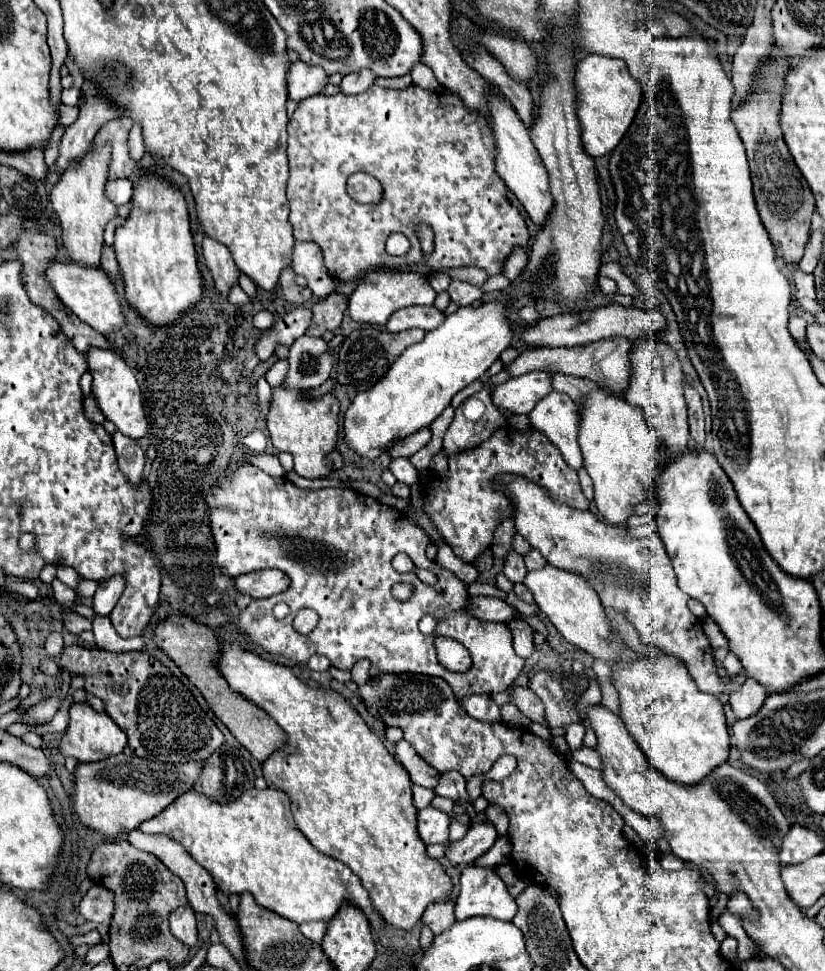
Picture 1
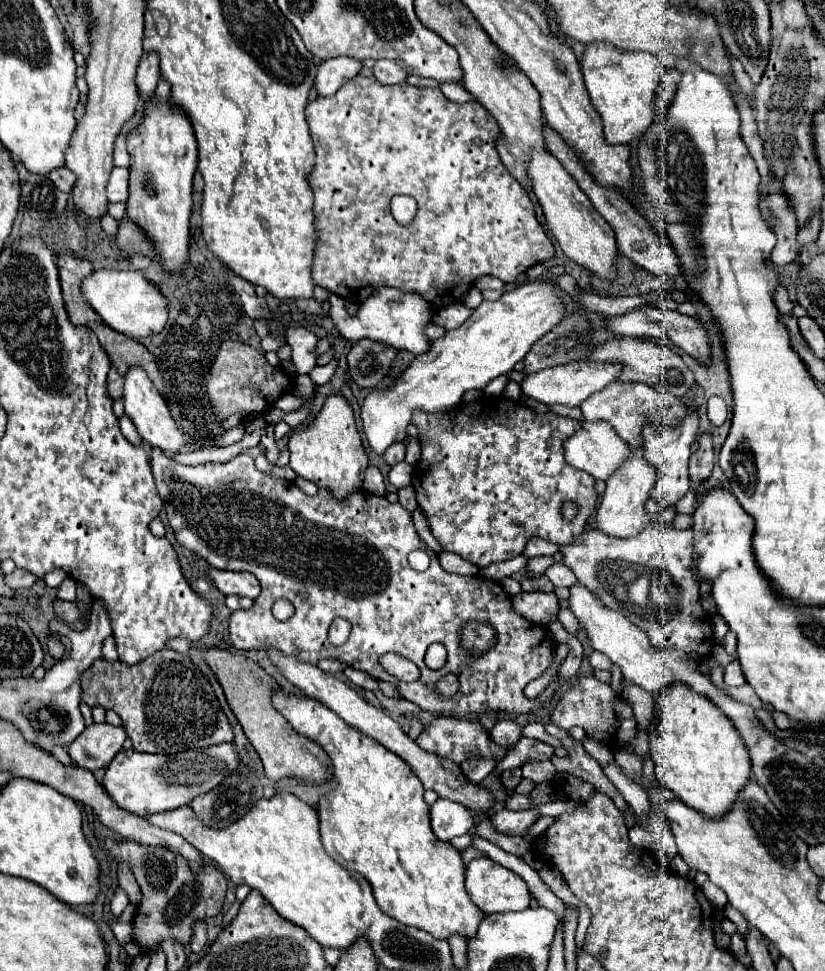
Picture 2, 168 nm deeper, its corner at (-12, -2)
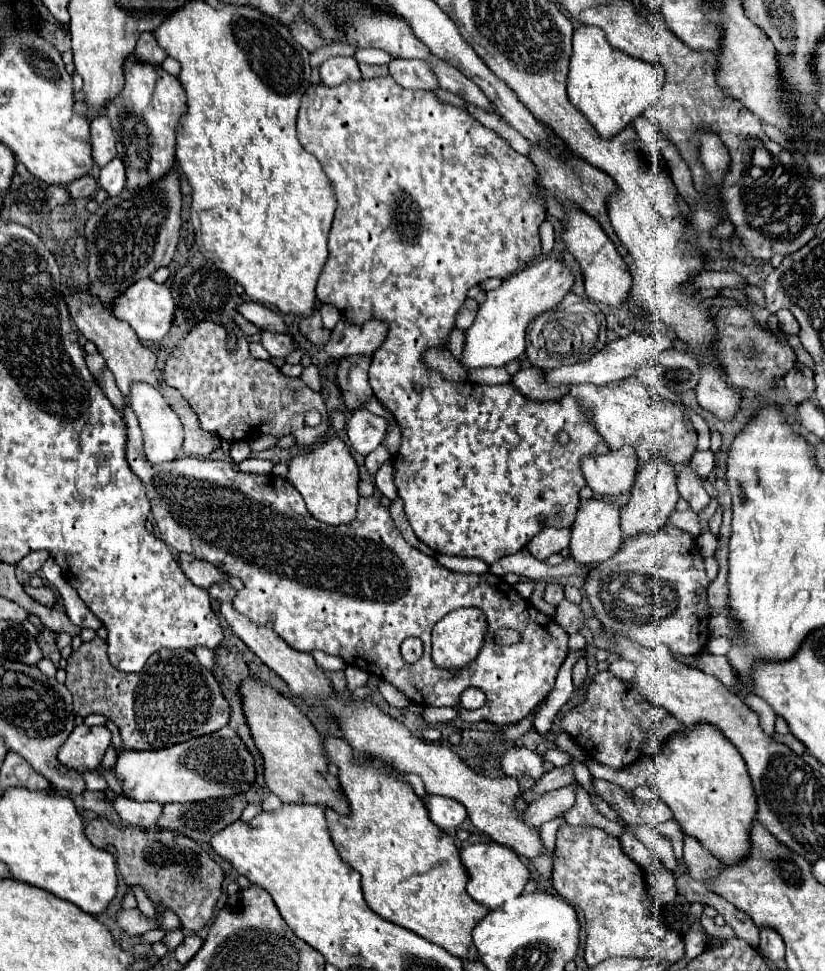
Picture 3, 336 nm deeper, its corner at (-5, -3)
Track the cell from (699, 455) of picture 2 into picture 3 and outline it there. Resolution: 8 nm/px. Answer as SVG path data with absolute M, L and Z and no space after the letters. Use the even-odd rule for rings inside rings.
M685 465L679 479L677 479L679 495L689 503L689 509L695 511L695 513L703 511L711 501L711 497L707 495L703 483L705 481L691 469L691 465Z

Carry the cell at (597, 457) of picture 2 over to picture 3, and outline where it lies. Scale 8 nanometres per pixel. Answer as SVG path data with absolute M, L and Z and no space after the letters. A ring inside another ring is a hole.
M625 445L619 451L605 455L591 455L583 459L583 473L587 485L597 495L625 495L631 493L639 459L633 447Z

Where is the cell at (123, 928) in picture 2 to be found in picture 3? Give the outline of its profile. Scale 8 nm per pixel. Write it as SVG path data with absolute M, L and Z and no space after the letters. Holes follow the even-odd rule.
M139 909L121 911L119 917L117 917L117 923L119 923L119 927L121 927L127 935L143 935L143 933L147 933L147 931L157 929L157 921L145 917Z

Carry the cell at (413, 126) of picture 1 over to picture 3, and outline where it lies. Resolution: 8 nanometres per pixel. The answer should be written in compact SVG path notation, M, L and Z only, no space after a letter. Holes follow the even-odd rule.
M377 77L377 79L361 79L361 81L345 81L337 87L327 87L323 83L317 83L305 91L301 97L301 107L297 114L297 136L299 143L305 147L305 151L313 153L317 161L323 165L323 171L327 177L331 177L335 185L337 195L337 211L333 219L333 227L329 233L329 259L327 265L317 281L317 299L321 303L329 303L339 309L339 313L349 323L365 323L369 319L379 319L387 325L387 337L383 345L373 353L371 369L369 369L369 383L375 393L375 397L383 403L385 409L389 409L401 429L401 447L397 455L393 457L393 479L395 487L399 491L399 497L405 503L405 515L415 531L415 535L427 543L431 549L443 555L457 555L457 557L477 557L491 565L503 555L517 553L523 549L541 529L539 517L543 515L549 527L571 527L575 521L575 513L579 509L579 491L587 485L583 471L581 471L581 457L587 455L603 455L609 451L607 443L595 433L595 427L591 425L591 413L585 409L579 409L579 403L575 397L565 395L559 401L531 401L523 397L515 385L503 383L503 385L481 385L481 383L469 383L463 381L463 385L451 385L451 381L443 381L441 373L435 373L425 361L423 355L427 349L447 349L447 337L451 329L455 329L455 313L467 299L467 291L483 283L489 277L501 277L507 279L509 275L517 273L525 263L531 261L531 257L541 255L541 239L539 239L539 225L545 221L545 205L543 201L535 201L531 193L527 193L527 185L535 181L535 165L531 165L531 159L525 155L519 155L513 151L501 137L497 137L495 131L483 127L477 119L473 119L467 109L453 107L449 103L439 101L431 91L413 91L403 89L399 83L395 83L393 77ZM419 383L423 387L421 393L413 393L413 385ZM559 431L567 431L571 437L571 443L559 445L555 441L555 435Z

